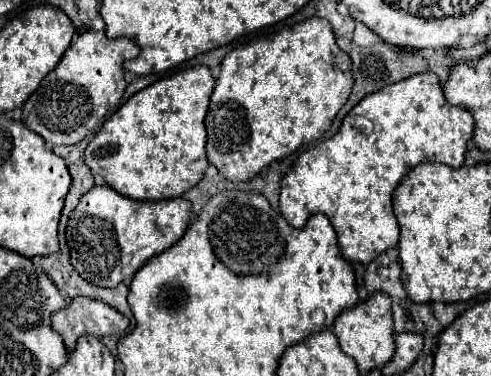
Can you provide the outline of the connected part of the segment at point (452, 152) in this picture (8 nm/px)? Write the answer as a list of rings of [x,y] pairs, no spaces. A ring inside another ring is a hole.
[[[411,75],[391,87],[385,87],[383,91],[377,91],[375,95],[363,97],[343,119],[343,125],[331,139],[299,155],[293,169],[281,179],[279,209],[287,223],[295,229],[301,229],[315,213],[327,215],[337,231],[343,257],[351,263],[371,263],[375,257],[385,253],[389,247],[397,247],[399,243],[399,225],[391,207],[391,195],[399,181],[423,161],[439,161],[449,167],[461,167],[467,151],[467,141],[471,137],[471,113],[445,101],[437,75]]]

